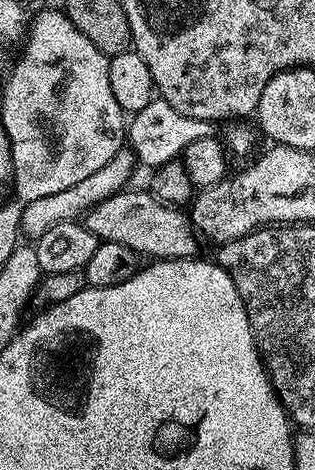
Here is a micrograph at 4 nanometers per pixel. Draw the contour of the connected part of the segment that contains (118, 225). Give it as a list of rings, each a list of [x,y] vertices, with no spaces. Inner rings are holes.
[[[119,190],[85,212],[85,228],[95,233],[98,241],[127,245],[127,249],[136,251],[138,256],[150,255],[148,258],[153,261],[191,259],[198,254],[199,236],[184,210],[161,203],[148,190],[129,190]]]

